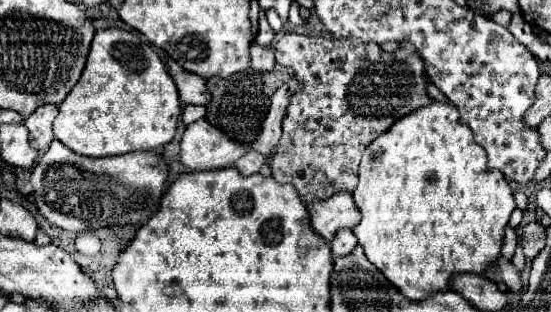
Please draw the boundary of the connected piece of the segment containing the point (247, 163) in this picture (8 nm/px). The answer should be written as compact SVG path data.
M251 149L251 151L247 151L247 153L235 163L235 167L237 167L243 175L251 175L251 173L257 173L263 163L265 163L265 157L263 157L261 153L257 153L257 151Z

